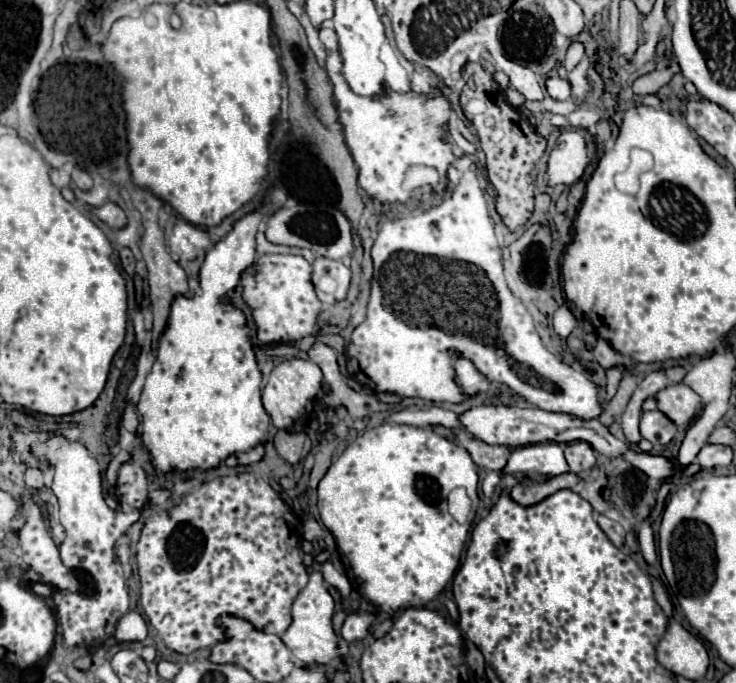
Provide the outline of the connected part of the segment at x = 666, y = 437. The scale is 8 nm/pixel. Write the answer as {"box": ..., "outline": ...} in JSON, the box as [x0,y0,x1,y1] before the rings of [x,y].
{"box":[640,410,676,444],"outline":[[[652,410],[641,414],[640,434],[652,444],[668,444],[676,434],[676,426],[662,412]]]}

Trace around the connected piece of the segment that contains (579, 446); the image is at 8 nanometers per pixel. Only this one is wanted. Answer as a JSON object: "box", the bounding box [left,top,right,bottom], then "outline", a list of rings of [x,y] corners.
{"box":[566,442,594,472],"outline":[[[576,442],[576,444],[568,444],[566,450],[566,462],[570,466],[572,472],[588,472],[594,466],[594,450],[586,444],[586,442]]]}

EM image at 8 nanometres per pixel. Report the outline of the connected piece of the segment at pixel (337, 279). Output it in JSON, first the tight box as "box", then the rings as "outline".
{"box":[312,258,350,302],"outline":[[[316,258],[312,262],[312,284],[322,302],[340,302],[350,286],[350,268],[338,260]]]}

